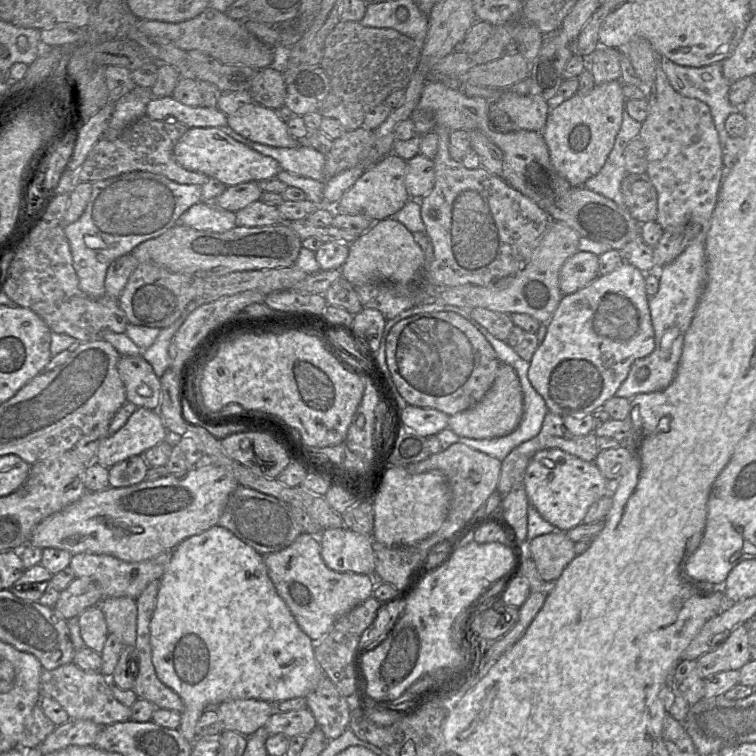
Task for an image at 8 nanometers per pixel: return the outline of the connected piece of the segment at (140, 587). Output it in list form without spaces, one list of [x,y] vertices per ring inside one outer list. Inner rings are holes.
[[[165,552],[149,560],[129,563],[107,554],[80,553],[72,555],[69,567],[76,578],[89,577],[95,581],[103,599],[126,596],[136,600],[152,581],[161,579],[170,558],[171,552]]]

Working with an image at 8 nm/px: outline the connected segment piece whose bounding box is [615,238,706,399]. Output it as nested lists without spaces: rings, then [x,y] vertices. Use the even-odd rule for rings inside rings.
[[[694,238],[674,261],[656,271],[659,288],[648,300],[655,347],[651,354],[633,362],[627,378],[615,393],[617,397],[632,399],[637,394],[662,391],[674,380],[682,354],[684,336],[691,324],[706,282],[706,252],[703,238]],[[642,367],[649,369],[649,377],[639,382],[636,373]]]

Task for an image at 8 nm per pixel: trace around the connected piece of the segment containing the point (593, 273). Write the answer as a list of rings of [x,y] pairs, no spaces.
[[[578,251],[569,257],[559,273],[559,287],[563,295],[574,293],[593,282],[598,276],[598,256]]]

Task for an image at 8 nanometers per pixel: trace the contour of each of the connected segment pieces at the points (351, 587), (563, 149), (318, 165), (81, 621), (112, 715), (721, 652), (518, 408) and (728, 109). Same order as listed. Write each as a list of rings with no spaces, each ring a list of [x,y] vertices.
[[[301,533],[291,545],[279,552],[262,556],[277,593],[289,607],[299,627],[312,641],[321,640],[339,618],[371,597],[375,585],[383,582],[376,573],[372,582],[370,577],[365,574],[331,570],[322,559],[320,543],[309,533]]]
[[[621,80],[595,85],[587,95],[557,101],[552,105],[542,136],[555,171],[573,187],[581,187],[604,166],[620,130],[625,107]]]
[[[229,126],[217,128],[220,128],[234,140],[248,146],[256,152],[275,159],[279,163],[281,171],[317,181],[325,181],[325,155],[313,149],[305,142],[301,142],[295,148],[276,148],[252,142],[235,132]]]
[[[98,606],[89,607],[78,617],[78,624],[86,647],[100,654],[109,635],[103,611]]]
[[[74,663],[61,665],[53,670],[43,668],[40,675],[41,697],[57,701],[68,713],[70,720],[90,720],[102,727],[131,719],[131,709],[113,695],[109,677],[101,672],[88,672]]]
[[[741,625],[714,651],[697,659],[697,671],[705,679],[719,672],[739,670],[750,659],[747,628]]]
[[[500,363],[489,391],[471,408],[449,416],[448,428],[459,437],[471,439],[490,439],[506,436],[520,424],[523,407],[523,393],[516,371],[510,365]]]
[[[662,58],[662,69],[675,91],[682,96],[696,98],[708,105],[723,150],[725,141],[729,137],[725,130],[726,118],[734,112],[741,111],[741,108],[731,104],[728,99],[731,83],[723,76],[722,62],[716,62],[708,66],[697,68],[681,66],[667,58]]]

